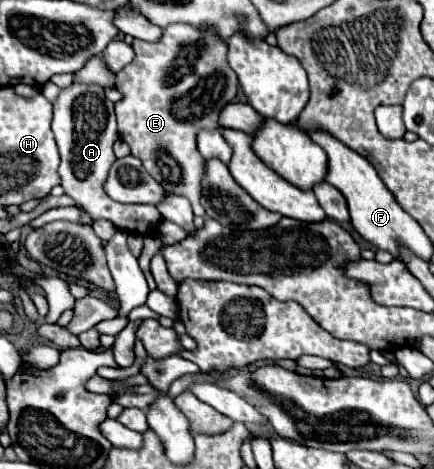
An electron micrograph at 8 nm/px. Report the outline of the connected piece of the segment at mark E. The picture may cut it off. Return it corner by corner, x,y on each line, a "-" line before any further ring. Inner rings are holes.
174,23
162,29
162,39
154,43
134,39
132,49
132,63
116,75
116,89
122,93
122,99
116,103
120,139
128,143
132,155
142,161
144,169
166,191
184,195
188,201
192,201
194,215
204,217
204,207
200,205
200,181
204,177
204,159
196,149
196,133
200,129
216,129
222,107
236,97
238,79
226,59
228,47
212,31
202,31
182,23

